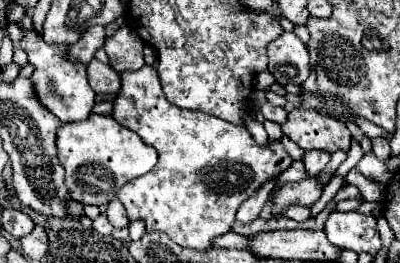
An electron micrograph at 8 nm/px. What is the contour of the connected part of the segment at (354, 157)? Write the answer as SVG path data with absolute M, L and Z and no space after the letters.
M351 139L351 147L349 147L349 153L347 153L347 159L341 163L341 167L337 169L335 175L345 177L349 173L349 169L353 169L361 161L361 157L363 157L363 149L361 149L359 141L357 139Z

